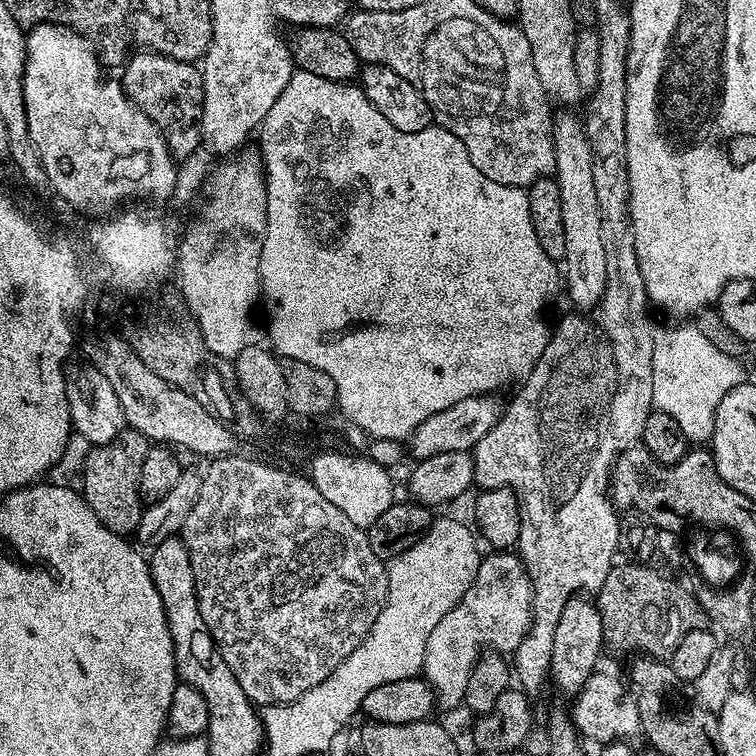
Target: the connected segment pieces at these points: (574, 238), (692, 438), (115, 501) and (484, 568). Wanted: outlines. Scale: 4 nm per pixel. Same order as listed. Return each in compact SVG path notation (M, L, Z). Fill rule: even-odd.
M571 111L564 112L552 121L552 141L556 155L554 178L562 194L562 230L566 230L566 254L562 261L562 284L568 287L568 296L572 299L573 309L587 314L600 305L606 290L606 246L602 246L602 210L598 206L598 193L594 190L594 162L592 161L592 143L584 132L584 125L579 115L571 116Z
M674 322L672 326L659 327L654 336L653 349L653 393L651 400L653 409L666 413L674 422L678 422L682 432L686 434L689 443L704 444L711 441L713 426L716 421L717 408L722 398L745 383L748 376L739 357L723 354L722 350L716 349L711 341L707 340L694 322Z
M125 427L109 444L93 447L86 460L86 474L82 495L84 501L98 514L100 521L111 532L116 532L125 538L131 537L137 531L142 513L140 499L140 475L142 462L146 462L146 454L150 447L147 437L138 430Z
M496 550L488 555L481 559L470 590L466 590L450 614L426 638L422 676L432 687L441 709L459 709L463 705L470 674L485 649L496 654L515 653L532 625L532 583L524 561L508 550Z

